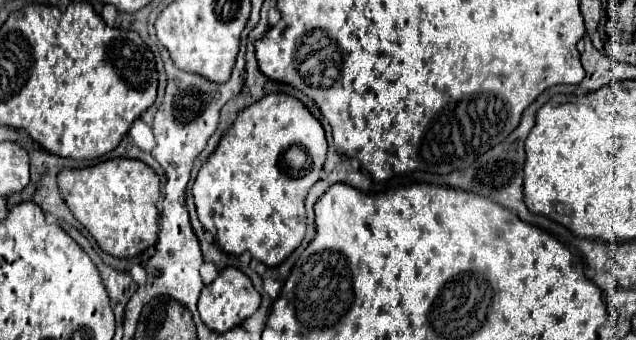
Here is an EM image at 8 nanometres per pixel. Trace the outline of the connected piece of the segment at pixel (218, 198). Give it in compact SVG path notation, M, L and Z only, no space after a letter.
M272 93L252 103L238 113L238 119L222 137L218 149L202 165L192 193L198 219L208 229L226 253L240 255L248 251L254 259L268 267L282 263L304 239L306 211L304 197L308 189L320 179L326 159L326 137L322 123L308 111L308 107L286 93Z

